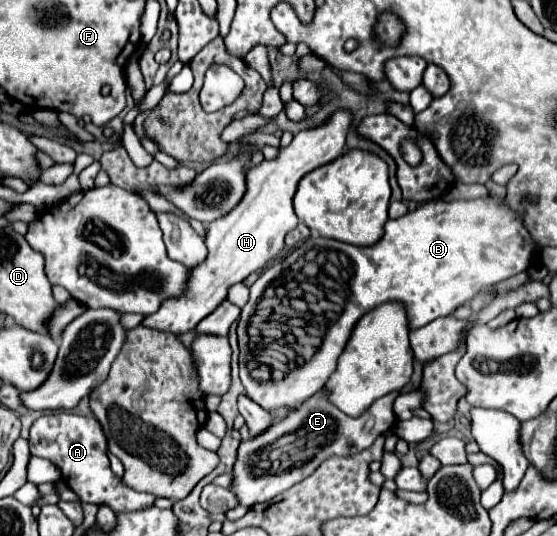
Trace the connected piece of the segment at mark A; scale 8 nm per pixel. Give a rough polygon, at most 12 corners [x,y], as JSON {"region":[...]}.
{"region":[[39,417],[31,455],[55,463],[83,503],[155,503],[111,471],[95,417]]}

